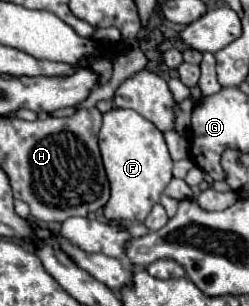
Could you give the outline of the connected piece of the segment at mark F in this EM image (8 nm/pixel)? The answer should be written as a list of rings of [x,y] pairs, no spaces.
[[[114,108],[103,114],[100,152],[110,182],[110,200],[104,206],[104,216],[108,220],[144,220],[172,180],[172,158],[164,134],[138,112]]]

